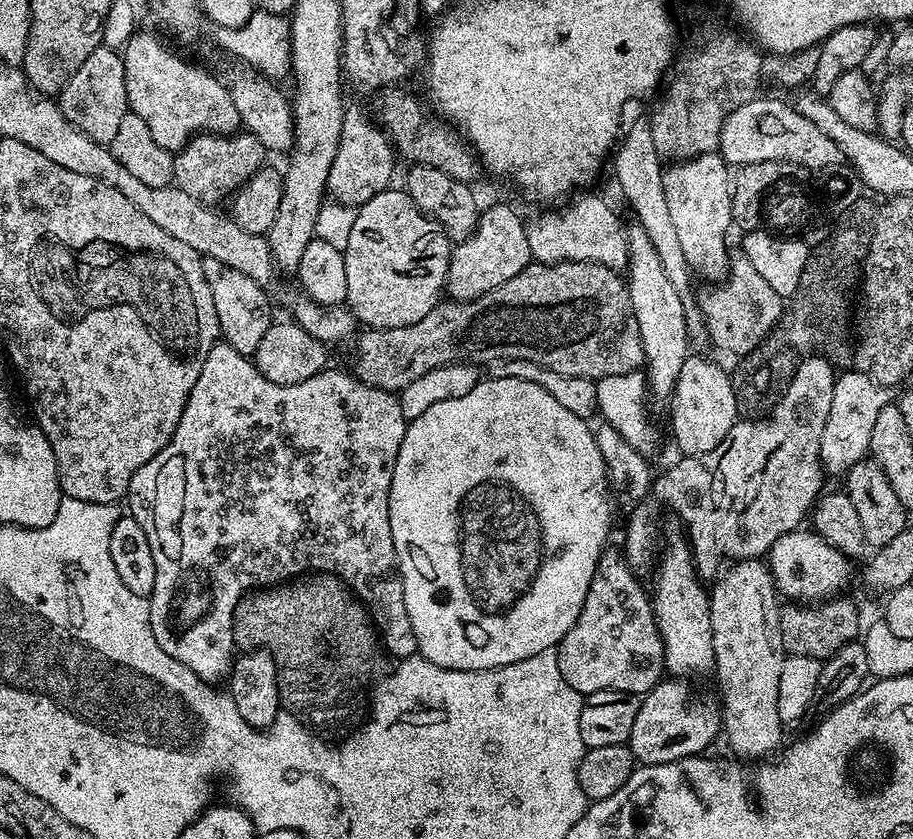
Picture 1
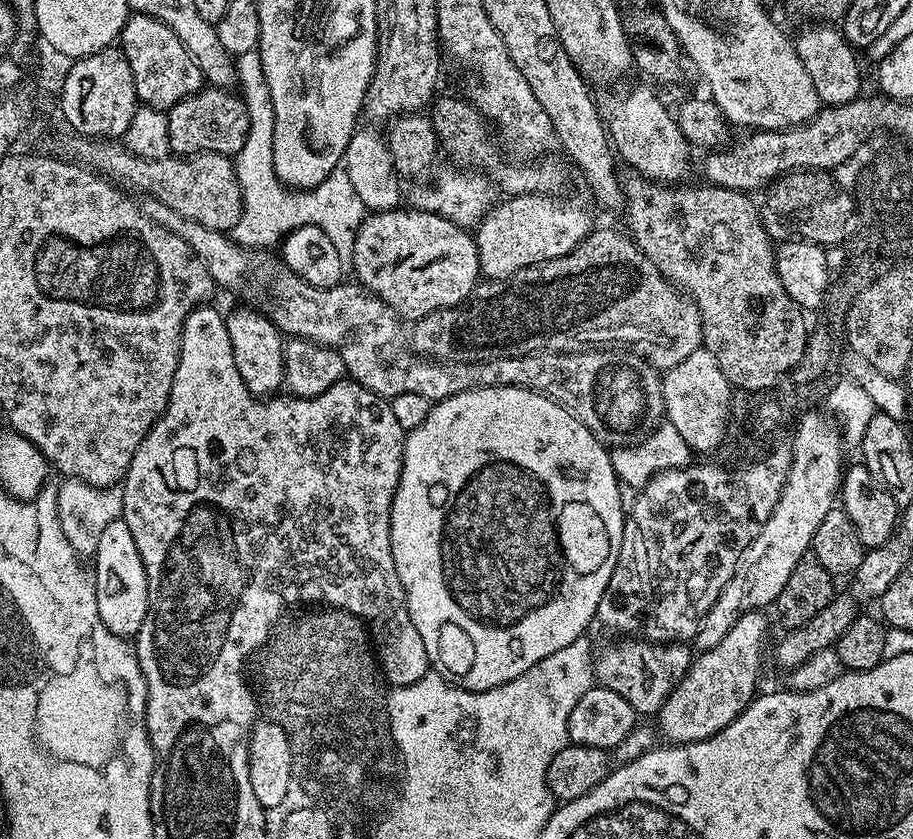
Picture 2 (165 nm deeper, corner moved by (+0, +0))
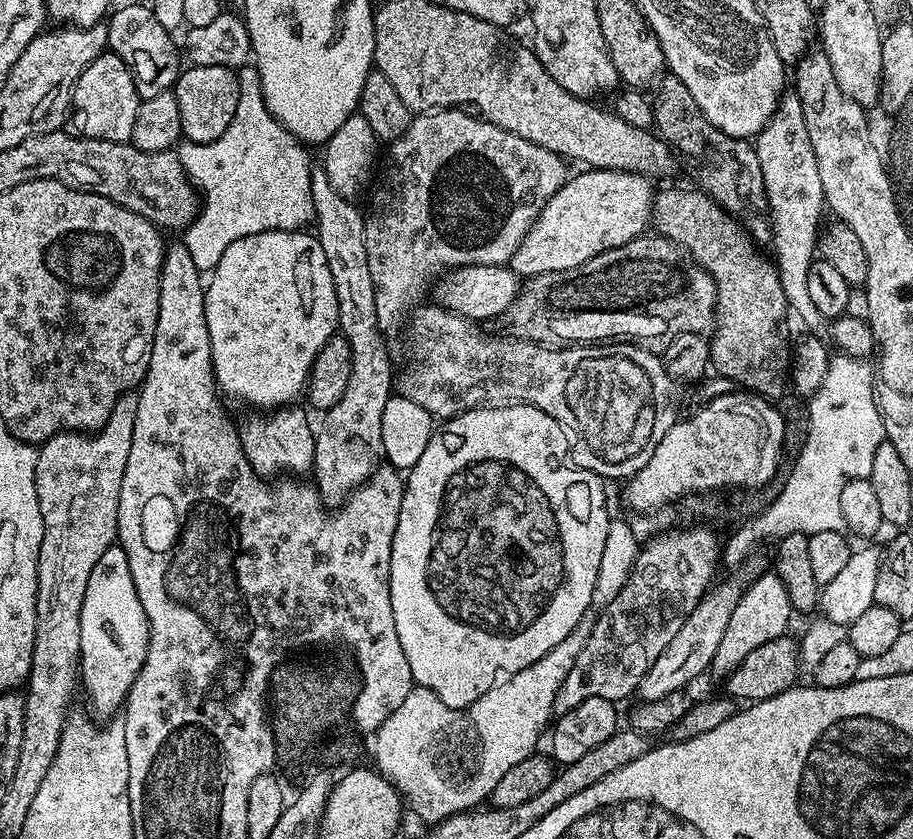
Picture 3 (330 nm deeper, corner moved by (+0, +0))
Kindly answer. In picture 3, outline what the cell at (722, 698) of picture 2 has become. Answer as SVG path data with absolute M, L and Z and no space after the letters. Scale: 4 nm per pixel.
M769 570L765 576L760 577L752 586L746 588L741 595L739 603L732 615L732 621L720 647L719 659L739 662L745 660L747 655L758 650L766 642L785 635L792 624L794 609L791 596L788 593L787 582L775 571Z

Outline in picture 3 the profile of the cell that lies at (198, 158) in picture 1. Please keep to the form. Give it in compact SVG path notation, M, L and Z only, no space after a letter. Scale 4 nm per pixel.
M201 64L185 67L174 85L174 91L182 110L184 136L191 143L214 142L236 123L242 95L242 80L237 69Z

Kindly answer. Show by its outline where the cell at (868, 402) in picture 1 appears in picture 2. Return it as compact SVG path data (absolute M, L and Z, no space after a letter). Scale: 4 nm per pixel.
M816 410L805 412L795 421L796 433L790 443L792 461L778 502L762 530L758 530L754 542L750 542L742 558L738 558L738 566L734 566L734 574L730 574L730 582L726 582L722 594L718 594L718 602L714 602L702 618L694 637L697 649L718 646L742 614L767 609L767 604L768 607L775 605L778 594L782 594L782 586L786 586L790 574L794 574L794 566L809 555L814 530L818 530L822 518L834 507L846 467L845 449L839 427L827 415L818 413Z

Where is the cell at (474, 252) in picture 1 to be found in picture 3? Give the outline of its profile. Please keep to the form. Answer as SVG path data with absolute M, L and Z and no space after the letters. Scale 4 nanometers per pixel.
M610 168L580 171L584 172L565 180L546 202L522 246L512 256L510 267L518 277L531 278L543 272L582 266L590 258L649 231L654 220L654 187L647 175Z

